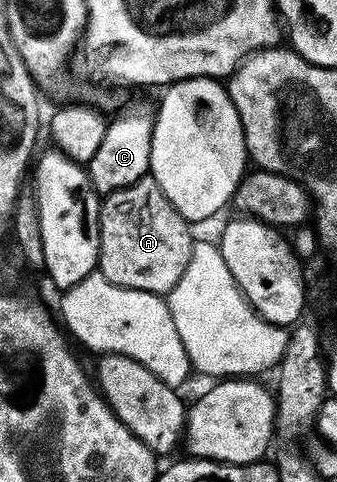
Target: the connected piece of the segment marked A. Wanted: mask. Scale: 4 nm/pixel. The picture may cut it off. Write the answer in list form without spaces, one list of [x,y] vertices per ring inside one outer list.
[[[146,177],[123,189],[112,191],[111,194],[104,196],[101,205],[101,252],[97,258],[99,274],[120,287],[164,296],[172,291],[179,277],[183,277],[187,261],[191,261],[195,236],[189,230],[191,230],[189,220],[177,212],[171,201],[167,201],[163,189],[159,189],[153,178]]]

